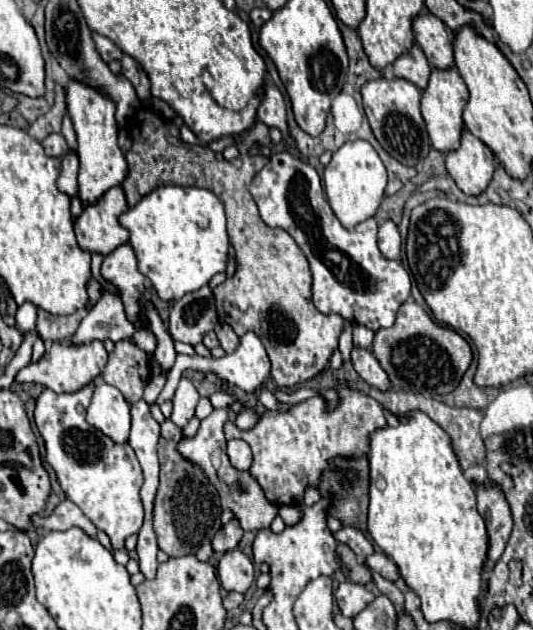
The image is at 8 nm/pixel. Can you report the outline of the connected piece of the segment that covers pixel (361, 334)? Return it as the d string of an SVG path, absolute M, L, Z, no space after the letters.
M354 325L354 345L356 347L370 347L372 345L372 339L374 339L374 331L370 331L368 327L362 327L362 325Z

